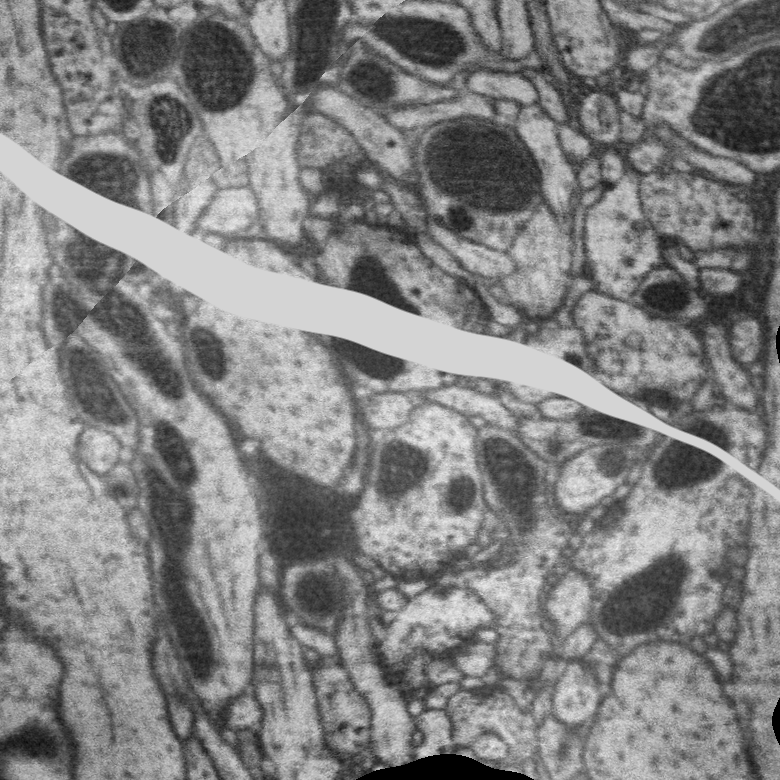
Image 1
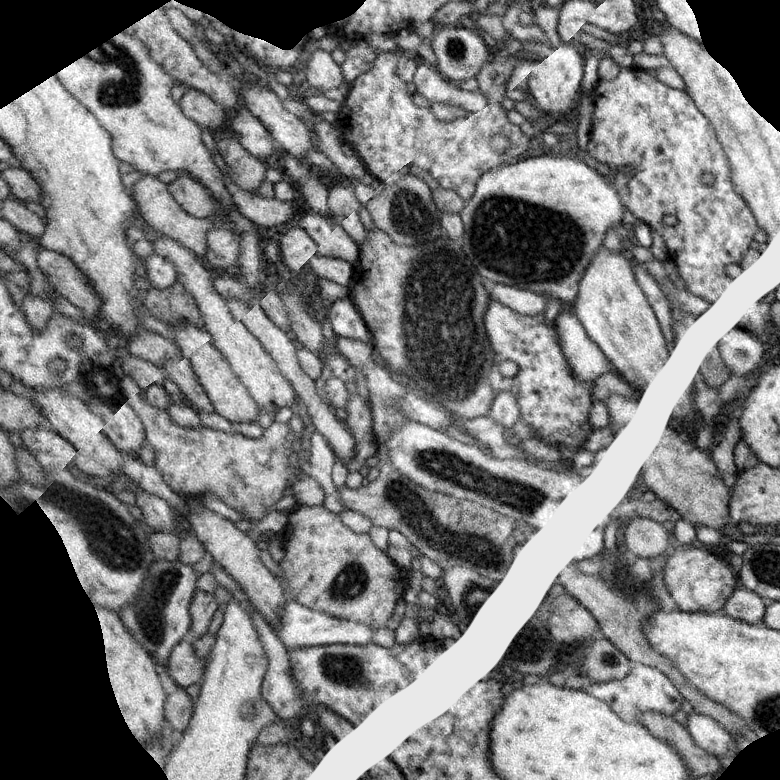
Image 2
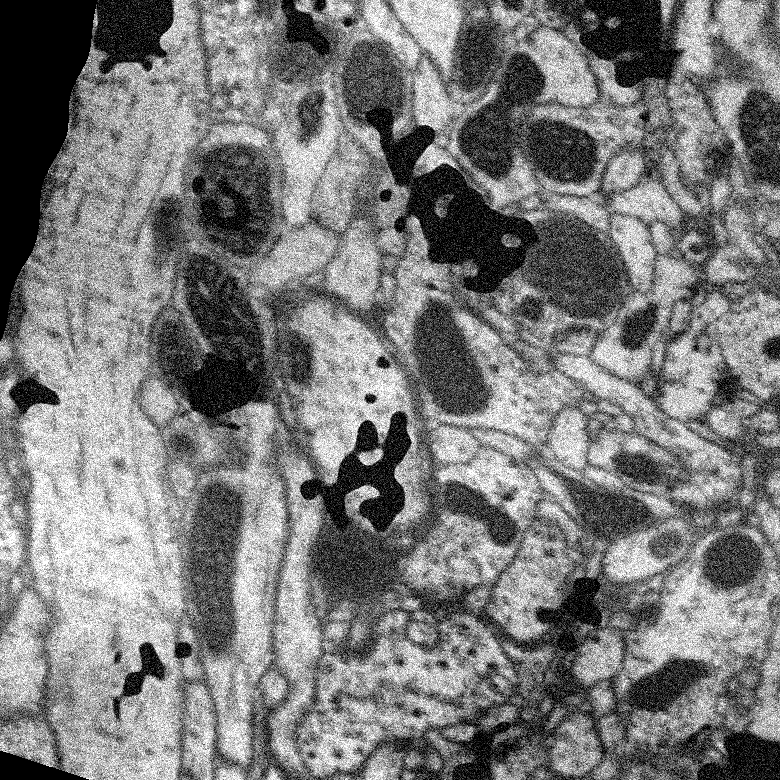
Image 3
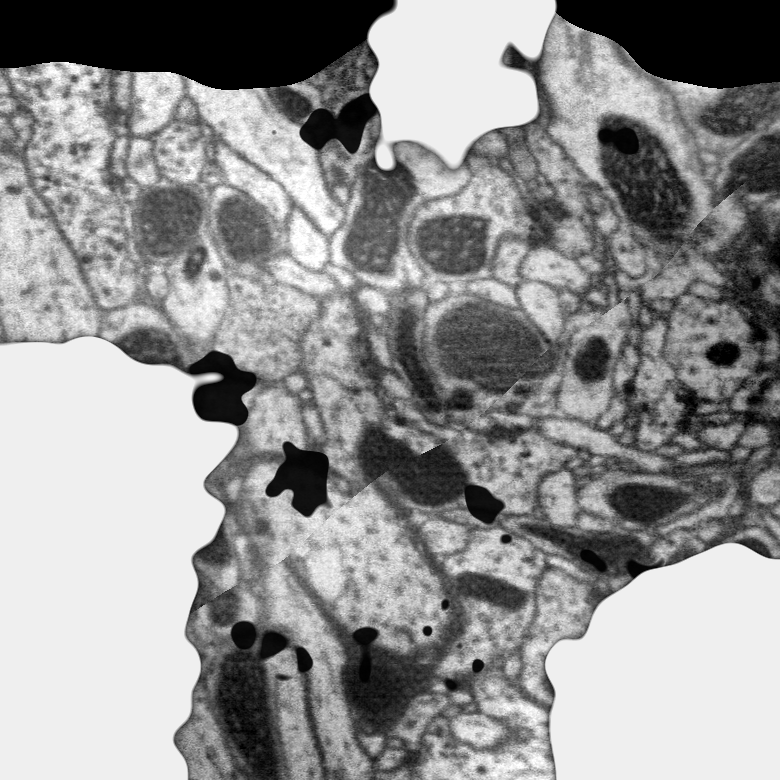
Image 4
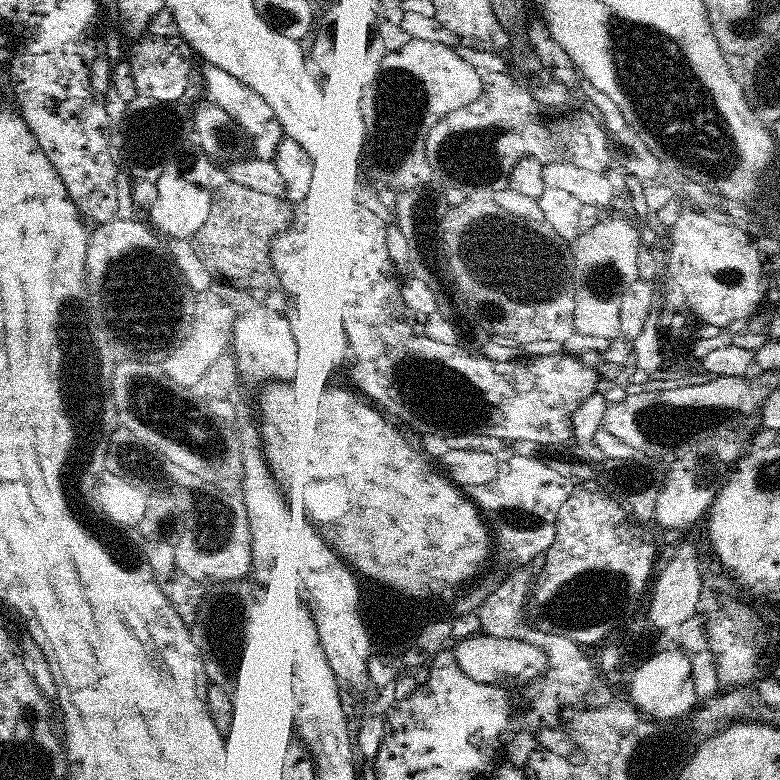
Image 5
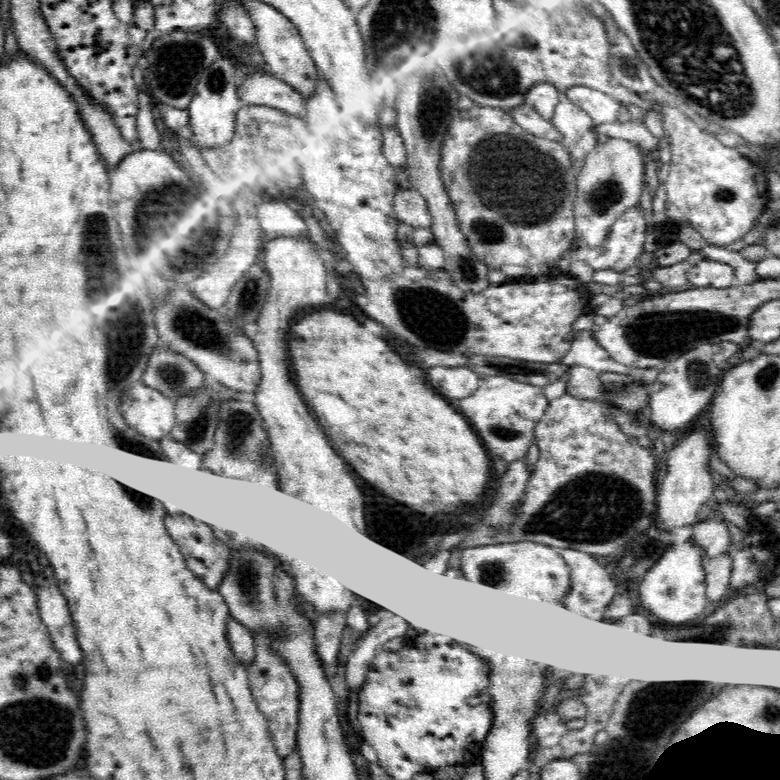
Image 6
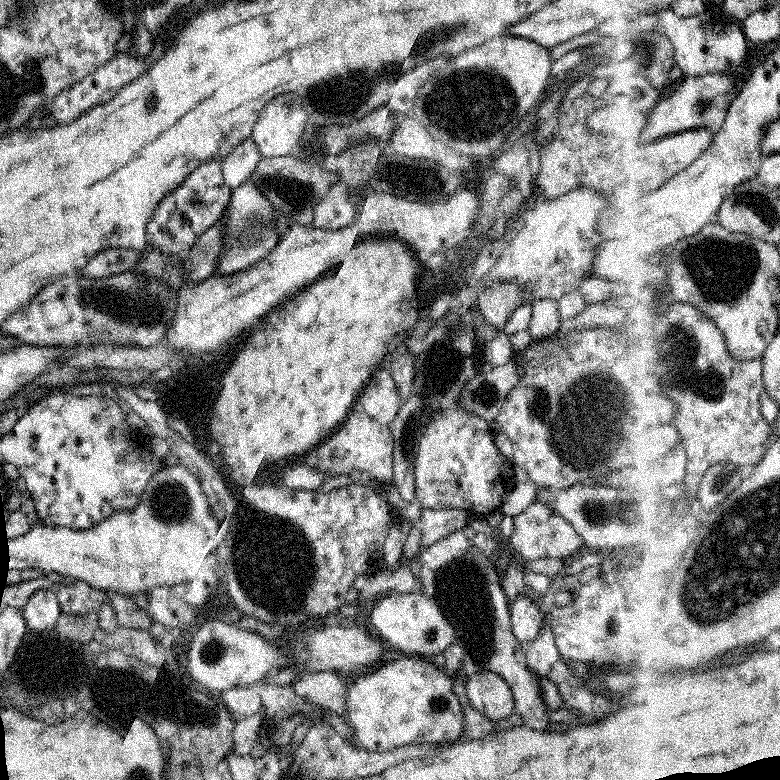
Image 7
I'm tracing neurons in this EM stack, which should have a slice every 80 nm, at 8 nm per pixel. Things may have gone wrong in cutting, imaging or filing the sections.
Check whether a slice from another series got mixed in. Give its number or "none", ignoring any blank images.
2

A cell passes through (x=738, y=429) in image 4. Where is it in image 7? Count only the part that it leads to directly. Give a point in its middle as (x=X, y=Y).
(x=526, y=621)

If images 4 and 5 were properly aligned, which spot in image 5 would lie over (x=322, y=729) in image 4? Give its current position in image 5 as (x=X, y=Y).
(x=340, y=661)

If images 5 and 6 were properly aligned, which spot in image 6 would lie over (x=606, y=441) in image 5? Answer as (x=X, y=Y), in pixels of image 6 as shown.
(x=592, y=356)

